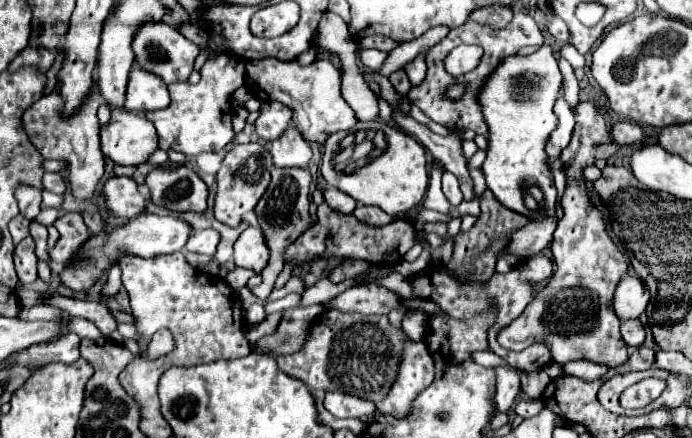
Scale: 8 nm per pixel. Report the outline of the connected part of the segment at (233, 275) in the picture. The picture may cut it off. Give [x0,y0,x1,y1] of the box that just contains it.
[225,267,255,290]

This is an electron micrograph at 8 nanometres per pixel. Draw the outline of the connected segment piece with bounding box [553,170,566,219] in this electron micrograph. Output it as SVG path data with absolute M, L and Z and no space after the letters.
M556 170L553 172L553 179L554 179L554 184L557 189L558 197L557 197L557 206L556 206L556 212L558 213L559 219L560 219L560 214L563 213L563 209L560 205L561 197L564 193L565 186L566 186L566 179L565 175L562 170Z

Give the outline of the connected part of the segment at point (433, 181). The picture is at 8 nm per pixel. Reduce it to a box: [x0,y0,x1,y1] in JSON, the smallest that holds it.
[424,159,450,213]

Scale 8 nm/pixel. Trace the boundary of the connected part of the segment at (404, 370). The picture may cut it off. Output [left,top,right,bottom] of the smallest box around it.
[378,341,434,417]

